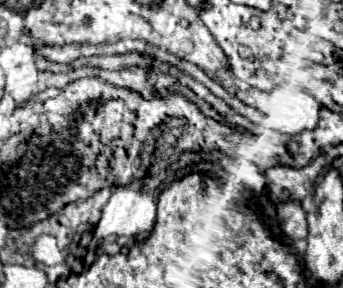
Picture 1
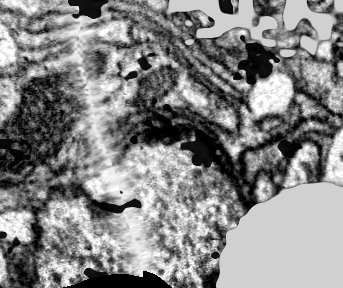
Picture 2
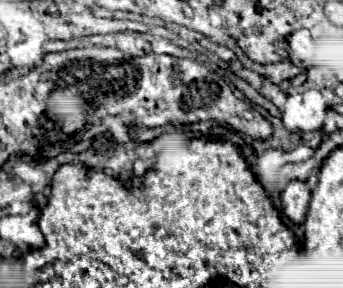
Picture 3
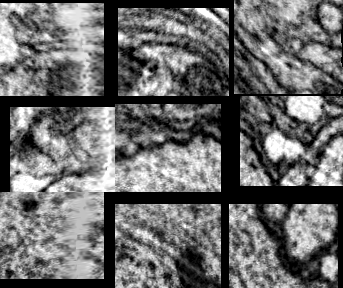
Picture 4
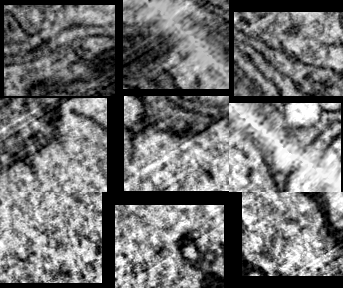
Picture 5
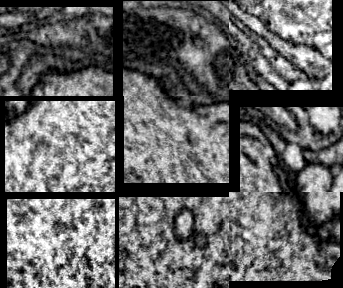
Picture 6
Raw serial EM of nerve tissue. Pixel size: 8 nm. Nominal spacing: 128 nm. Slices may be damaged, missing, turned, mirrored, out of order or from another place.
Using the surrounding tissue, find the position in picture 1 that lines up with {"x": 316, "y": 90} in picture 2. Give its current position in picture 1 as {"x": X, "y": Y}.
{"x": 342, "y": 103}

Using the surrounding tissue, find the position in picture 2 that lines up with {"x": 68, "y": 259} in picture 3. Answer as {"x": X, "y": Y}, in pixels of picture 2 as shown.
{"x": 51, "y": 249}

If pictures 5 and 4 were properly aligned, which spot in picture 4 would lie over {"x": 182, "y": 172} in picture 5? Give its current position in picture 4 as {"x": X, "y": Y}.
{"x": 148, "y": 175}

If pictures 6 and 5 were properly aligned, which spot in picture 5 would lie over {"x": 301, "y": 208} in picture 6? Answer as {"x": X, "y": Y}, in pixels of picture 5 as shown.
{"x": 327, "y": 204}

